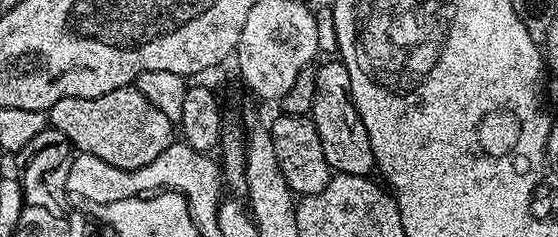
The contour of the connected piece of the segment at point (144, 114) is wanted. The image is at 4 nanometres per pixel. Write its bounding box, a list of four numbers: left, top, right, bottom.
[48,86,176,170]

